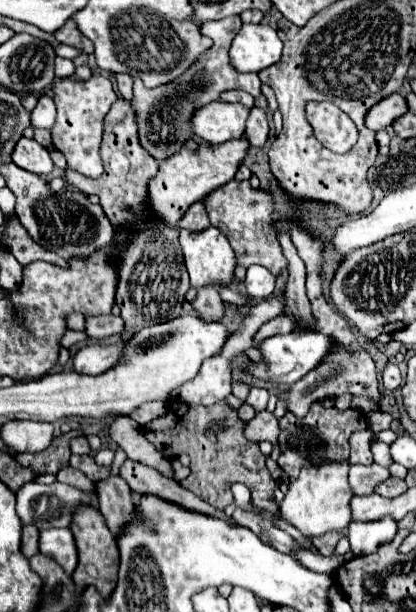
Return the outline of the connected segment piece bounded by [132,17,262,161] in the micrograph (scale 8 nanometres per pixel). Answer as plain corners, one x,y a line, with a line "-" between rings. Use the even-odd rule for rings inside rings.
226,17
222,21
202,23
200,33
204,37
210,37
214,43
180,77
176,77
170,83
158,85
154,89
144,87
140,77
134,79
132,107
134,107
136,123
138,123
138,139
140,139
142,149
146,149
156,161
168,159
170,155
180,151
188,139
194,137
194,129
192,129
194,111
198,111
200,107
204,107
212,101
218,101
222,91
240,89
240,91
250,93
252,97
260,95
262,81
260,81
258,73
238,73
238,71
230,69
228,49
230,49
234,35
240,31
240,27
242,27
240,17

